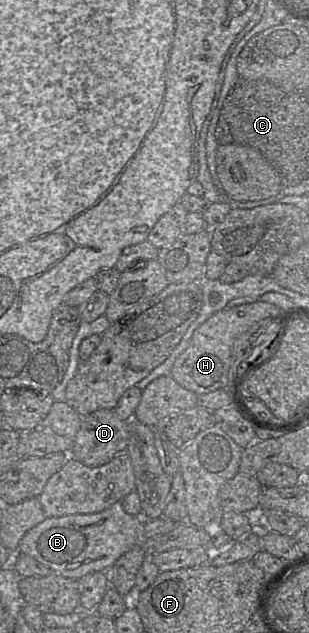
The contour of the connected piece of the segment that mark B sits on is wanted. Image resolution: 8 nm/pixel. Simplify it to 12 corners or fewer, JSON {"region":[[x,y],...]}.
{"region":[[118,501],[47,517],[18,551],[80,579],[143,543]]}

